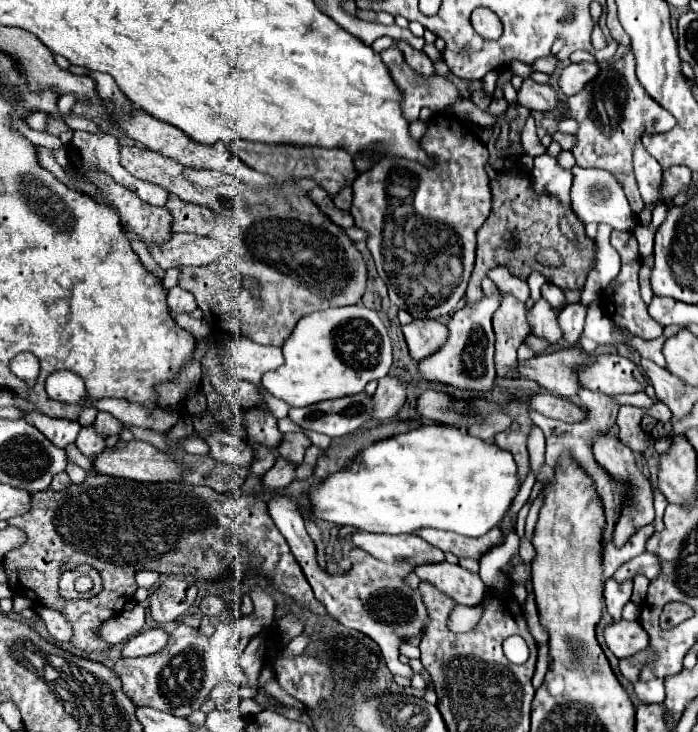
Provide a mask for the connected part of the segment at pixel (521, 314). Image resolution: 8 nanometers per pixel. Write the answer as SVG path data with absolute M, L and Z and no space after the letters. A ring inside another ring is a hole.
M505 296L493 314L495 330L495 370L497 378L519 378L517 374L517 348L529 334L525 304L513 296Z

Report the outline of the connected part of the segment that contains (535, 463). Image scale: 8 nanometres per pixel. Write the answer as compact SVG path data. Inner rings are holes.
M535 424L531 426L531 432L529 432L529 438L527 438L527 448L529 448L529 460L531 460L531 468L535 472L535 476L539 474L545 458L545 436L541 432L541 428L537 428Z

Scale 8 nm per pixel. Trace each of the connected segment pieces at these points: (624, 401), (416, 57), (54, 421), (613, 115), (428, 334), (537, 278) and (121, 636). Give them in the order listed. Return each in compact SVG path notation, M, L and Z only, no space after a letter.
M644 391L635 394L621 394L613 396L612 398L617 400L620 405L631 405L639 408L650 408L659 402L656 396L651 398Z
M403 40L395 42L395 46L403 52L407 64L409 64L415 72L419 72L419 74L433 74L433 72L435 72L435 70L433 70L433 62L431 62L421 50L411 48L411 46L409 46L407 42L403 42Z
M25 412L23 418L33 424L37 430L41 430L57 448L67 448L69 444L75 442L81 426L79 422L71 422L71 420L61 420L61 418L49 418L43 416L39 412Z
M629 52L625 58L613 62L607 62L597 80L587 84L587 88L571 98L567 98L569 116L579 122L577 132L577 146L573 148L573 156L579 166L583 168L603 168L617 176L621 182L625 196L633 208L633 212L641 212L644 208L642 197L637 190L637 182L633 176L633 162L631 162L631 148L633 140L641 138L645 132L657 134L667 132L673 128L675 120L669 112L665 112L657 102L651 100L651 96L641 88L637 76L635 76L635 60Z
M413 320L403 326L407 348L413 360L423 360L429 354L435 354L447 340L447 326L437 320Z
M533 272L533 276L529 276L527 279L527 283L530 289L530 298L532 298L534 302L534 298L536 298L536 294L539 294L539 291L541 290L541 287L544 285L544 283L547 282L546 278L543 278L541 274L537 274L537 272Z
M135 604L131 610L125 610L107 622L103 622L97 630L97 636L107 644L121 644L125 638L131 638L145 624L145 608Z

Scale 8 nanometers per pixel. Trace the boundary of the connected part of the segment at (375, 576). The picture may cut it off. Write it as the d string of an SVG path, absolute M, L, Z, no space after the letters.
M285 494L273 496L269 500L269 514L271 514L273 522L277 524L277 528L281 530L281 534L285 536L293 556L297 558L307 582L311 584L311 588L315 592L315 598L321 604L325 604L331 618L335 618L337 622L341 622L347 628L353 628L353 630L367 634L371 640L375 640L379 644L389 670L393 674L401 674L405 678L411 678L413 670L399 662L399 644L401 644L401 640L425 630L425 624L427 624L427 610L421 602L419 590L411 590L403 582L405 576L409 572L413 572L413 566L407 562L393 564L393 566L381 564L377 558L355 548L351 552L351 560L353 560L351 572L327 574L317 566L315 546L313 546L313 542L305 530L303 516L297 510L295 500L285 496Z

